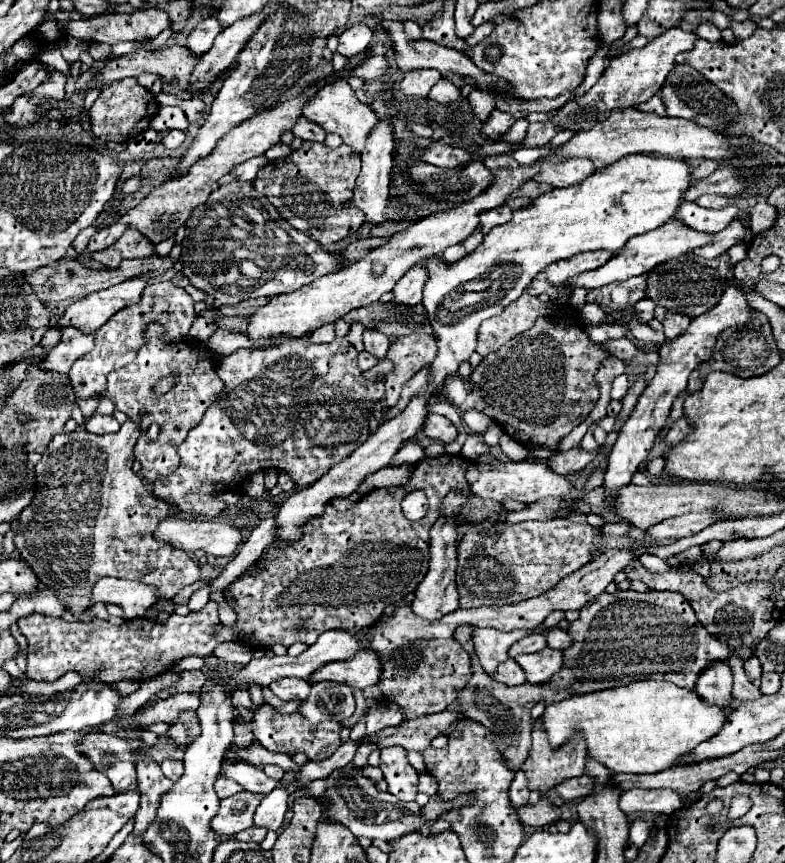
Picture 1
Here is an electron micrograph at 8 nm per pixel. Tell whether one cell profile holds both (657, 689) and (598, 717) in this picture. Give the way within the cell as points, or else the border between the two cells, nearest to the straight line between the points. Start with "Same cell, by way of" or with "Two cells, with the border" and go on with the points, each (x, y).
Same cell, by way of (602, 721)

